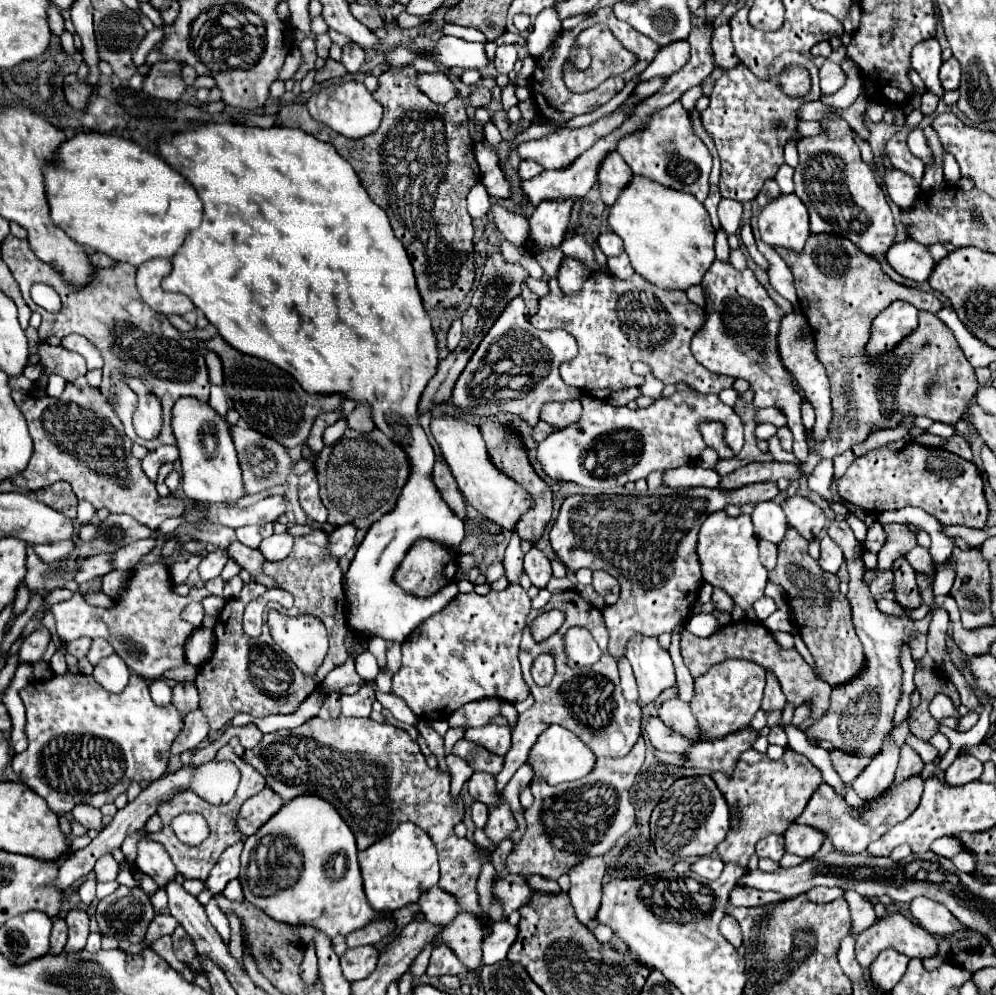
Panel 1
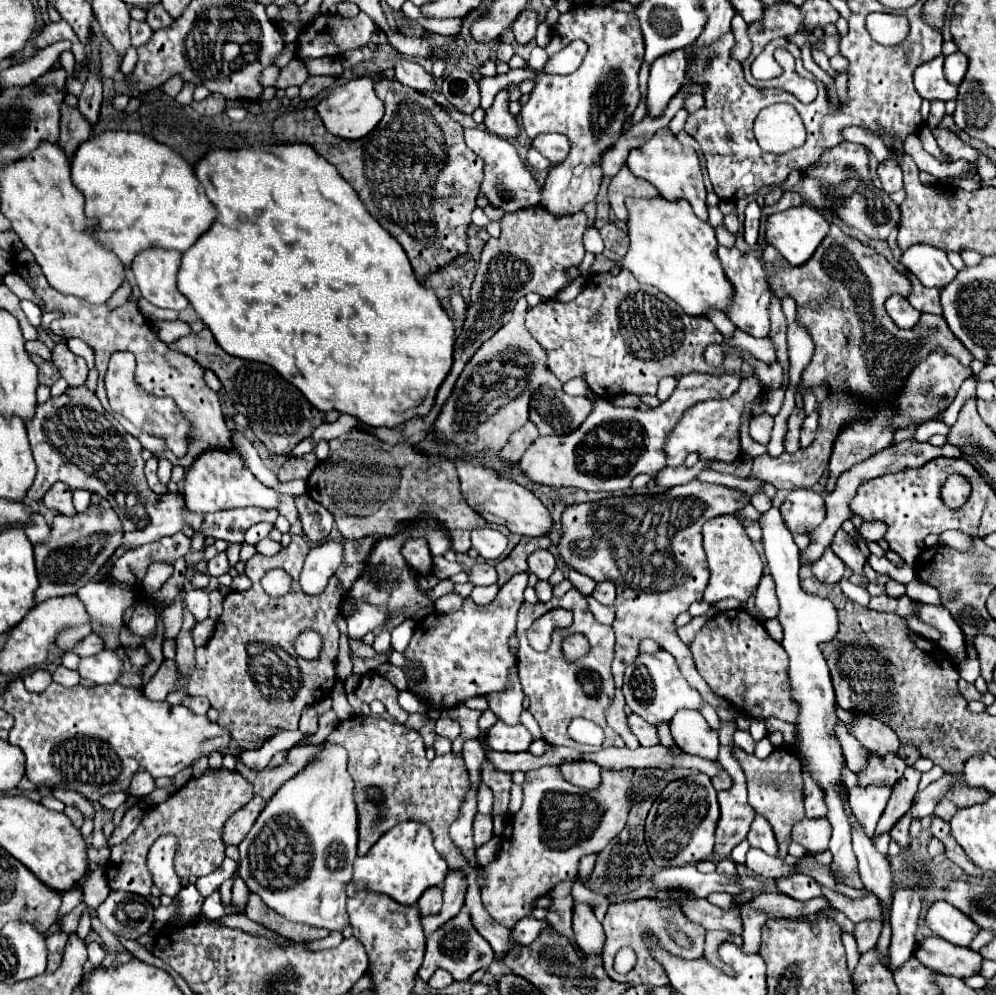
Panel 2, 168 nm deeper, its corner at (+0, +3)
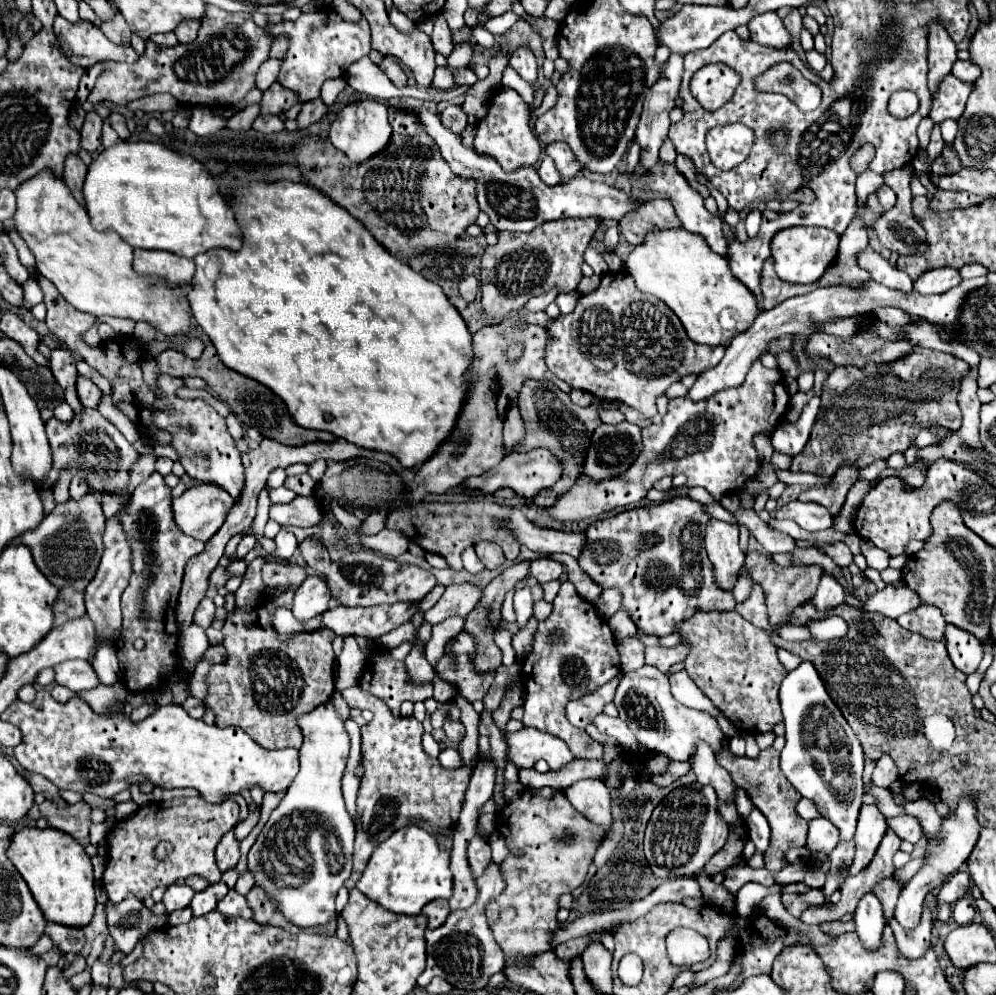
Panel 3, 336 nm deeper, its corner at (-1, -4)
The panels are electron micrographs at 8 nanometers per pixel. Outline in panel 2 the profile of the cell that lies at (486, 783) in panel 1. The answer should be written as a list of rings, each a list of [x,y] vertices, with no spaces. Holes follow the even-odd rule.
[[[470,739],[464,743],[464,751],[462,751],[462,757],[464,757],[464,763],[466,763],[466,769],[470,773],[470,783],[480,783],[482,781],[482,763],[486,761],[484,757],[484,751],[480,747],[480,743],[476,739]]]

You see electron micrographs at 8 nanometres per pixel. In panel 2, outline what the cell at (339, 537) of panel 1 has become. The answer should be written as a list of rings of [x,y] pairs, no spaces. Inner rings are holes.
[[[328,539],[324,543],[314,545],[304,561],[304,569],[300,575],[300,585],[304,593],[316,595],[322,593],[328,577],[336,573],[336,569],[344,561],[344,543],[338,539]]]

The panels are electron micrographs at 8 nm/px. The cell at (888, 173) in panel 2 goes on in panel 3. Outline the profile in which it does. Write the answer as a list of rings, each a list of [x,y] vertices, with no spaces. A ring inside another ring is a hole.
[[[881,186],[881,188],[877,188],[877,198],[879,198],[879,204],[883,206],[883,210],[889,210],[889,208],[893,208],[895,206],[895,200],[897,200],[897,196],[895,196],[895,192],[889,188],[889,186]]]

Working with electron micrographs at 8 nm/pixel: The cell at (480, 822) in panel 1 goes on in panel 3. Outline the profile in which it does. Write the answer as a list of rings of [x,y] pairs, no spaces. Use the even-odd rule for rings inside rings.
[[[475,836],[467,846],[467,860],[469,860],[469,866],[471,866],[473,878],[479,878],[483,874],[483,870],[487,868],[489,860],[491,860],[489,844],[483,838]]]

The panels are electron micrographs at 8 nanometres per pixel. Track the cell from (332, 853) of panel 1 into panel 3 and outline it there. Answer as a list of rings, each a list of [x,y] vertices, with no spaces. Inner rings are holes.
[[[331,702],[319,704],[315,710],[297,716],[297,726],[303,734],[301,770],[285,792],[279,806],[271,812],[257,842],[253,844],[249,852],[249,872],[253,872],[257,884],[261,884],[265,892],[273,896],[273,900],[277,900],[283,916],[287,916],[301,928],[311,928],[329,922],[329,918],[335,914],[335,896],[345,880],[351,876],[355,826],[345,810],[341,792],[341,778],[349,756],[349,734],[345,730],[345,722]]]

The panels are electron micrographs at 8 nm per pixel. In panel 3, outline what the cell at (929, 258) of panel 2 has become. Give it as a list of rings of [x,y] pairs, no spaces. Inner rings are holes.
[[[935,268],[935,270],[929,270],[929,272],[925,272],[917,278],[915,290],[921,292],[923,296],[943,294],[943,292],[955,288],[959,282],[961,282],[959,270],[955,270],[955,268]]]

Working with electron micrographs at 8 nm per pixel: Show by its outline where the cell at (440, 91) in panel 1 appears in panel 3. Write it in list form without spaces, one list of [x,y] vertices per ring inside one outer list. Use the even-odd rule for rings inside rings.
[[[385,56],[379,64],[377,64],[387,76],[389,76],[389,80],[397,86],[397,88],[401,88],[401,86],[407,86],[407,74],[405,74],[405,70],[403,70],[403,66],[395,60],[395,58],[391,58],[391,56]]]

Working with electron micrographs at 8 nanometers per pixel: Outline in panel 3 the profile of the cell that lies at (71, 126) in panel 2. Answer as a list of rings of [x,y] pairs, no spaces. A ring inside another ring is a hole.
[[[69,156],[69,160],[65,162],[65,184],[69,186],[71,194],[77,198],[77,202],[81,206],[85,206],[85,200],[83,200],[83,182],[85,182],[85,176],[87,176],[87,166],[81,162],[79,156]]]

